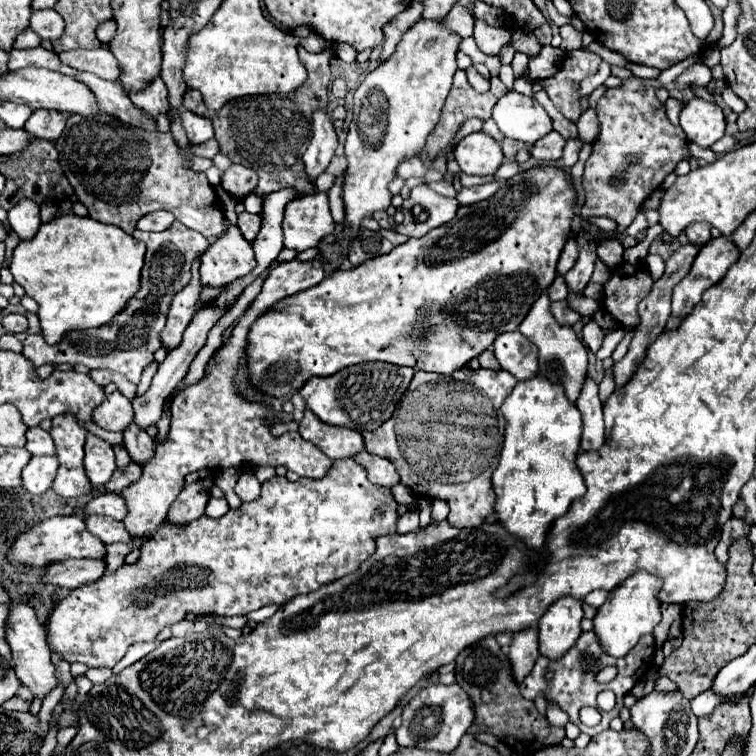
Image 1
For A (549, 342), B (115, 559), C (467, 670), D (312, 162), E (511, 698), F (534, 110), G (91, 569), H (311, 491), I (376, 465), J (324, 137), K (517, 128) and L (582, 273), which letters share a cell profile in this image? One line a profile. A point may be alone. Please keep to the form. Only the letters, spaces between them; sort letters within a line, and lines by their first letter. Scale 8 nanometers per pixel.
A
B
C E
D J
F K
G
H
I
L

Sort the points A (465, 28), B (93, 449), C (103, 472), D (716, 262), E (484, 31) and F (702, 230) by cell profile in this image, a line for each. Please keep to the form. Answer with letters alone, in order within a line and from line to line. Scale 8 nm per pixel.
A
B C
D
E
F

